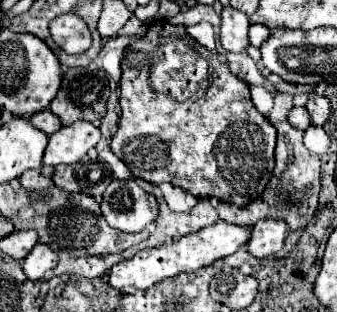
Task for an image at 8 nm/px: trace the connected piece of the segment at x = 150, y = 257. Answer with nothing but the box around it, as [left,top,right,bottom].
[109,222,249,292]

